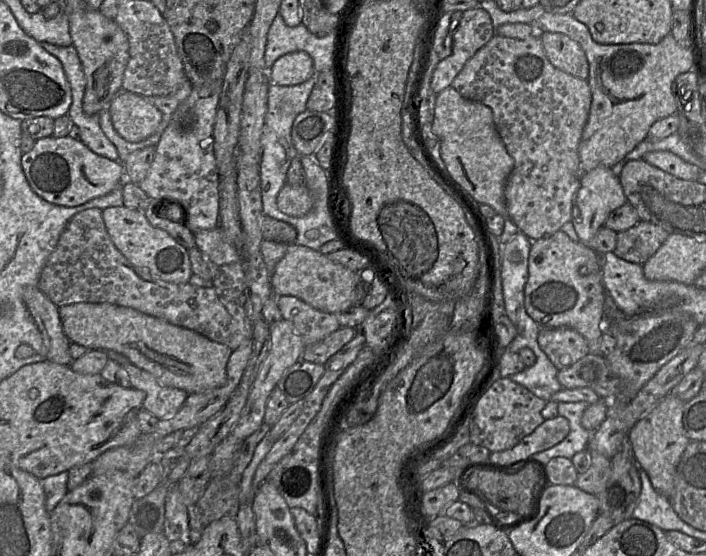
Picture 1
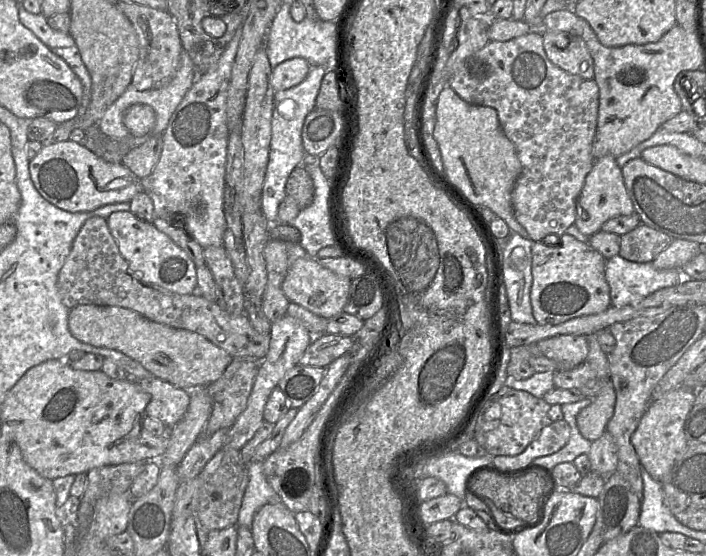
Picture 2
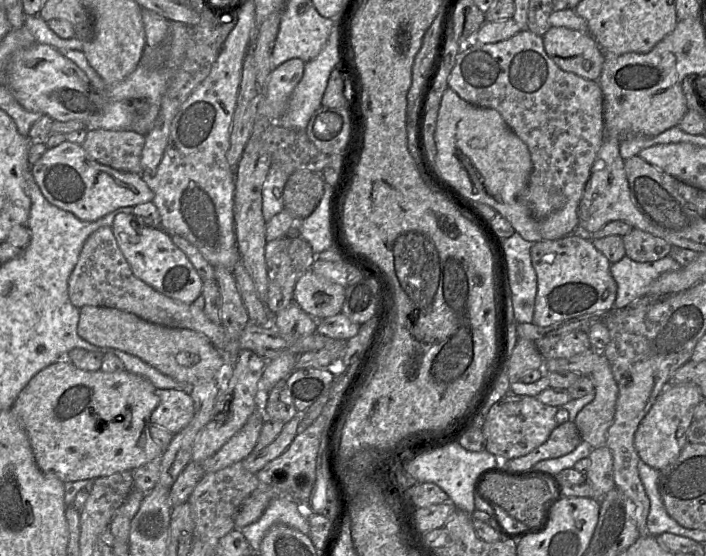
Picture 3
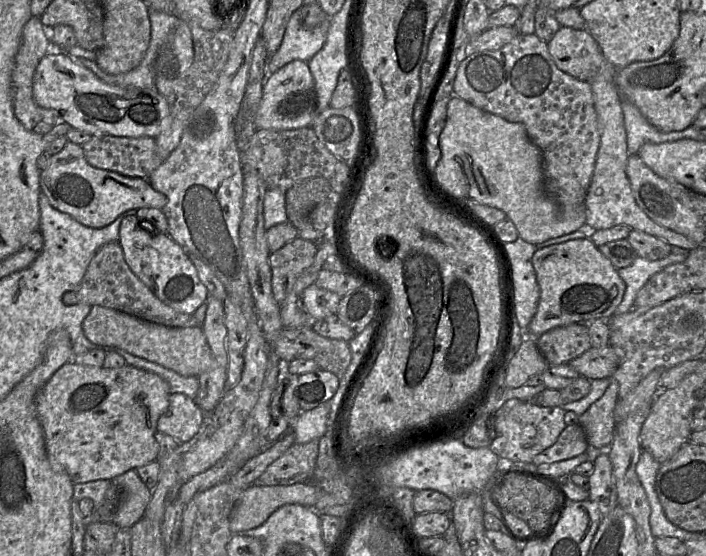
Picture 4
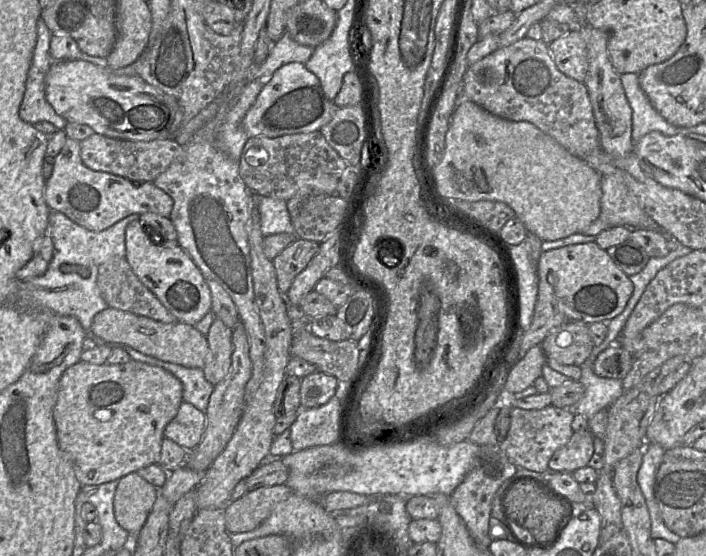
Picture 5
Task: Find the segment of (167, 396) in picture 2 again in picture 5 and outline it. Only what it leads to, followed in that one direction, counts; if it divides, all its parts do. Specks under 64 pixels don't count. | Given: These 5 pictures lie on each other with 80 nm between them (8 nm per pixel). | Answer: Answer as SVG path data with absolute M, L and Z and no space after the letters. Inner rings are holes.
M183 401L175 418L165 427L164 437L191 452L201 442L205 427L205 413Z

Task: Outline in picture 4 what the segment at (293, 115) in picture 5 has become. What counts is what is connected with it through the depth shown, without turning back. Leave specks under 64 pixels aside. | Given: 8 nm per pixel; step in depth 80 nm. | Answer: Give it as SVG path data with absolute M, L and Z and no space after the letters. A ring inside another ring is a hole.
M294 60L267 76L254 124L256 130L292 130L311 127L314 119L320 112L314 78L307 62Z

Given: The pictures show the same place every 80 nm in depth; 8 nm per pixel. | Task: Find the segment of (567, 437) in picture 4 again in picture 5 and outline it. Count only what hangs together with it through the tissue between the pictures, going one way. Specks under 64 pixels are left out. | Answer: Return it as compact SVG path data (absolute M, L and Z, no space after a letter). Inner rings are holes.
M587 430L576 431L566 445L554 452L549 460L549 469L555 472L573 473L588 466L594 452L594 435Z

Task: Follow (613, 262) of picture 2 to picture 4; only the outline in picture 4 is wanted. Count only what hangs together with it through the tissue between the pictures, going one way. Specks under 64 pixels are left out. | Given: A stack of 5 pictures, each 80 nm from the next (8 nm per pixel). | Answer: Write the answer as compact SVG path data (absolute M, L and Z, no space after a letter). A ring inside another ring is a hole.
M673 253L656 261L636 257L630 266L618 269L617 272L625 282L626 288L623 299L617 306L614 315L632 310L638 292L653 275L669 265L683 262L687 257L683 254Z

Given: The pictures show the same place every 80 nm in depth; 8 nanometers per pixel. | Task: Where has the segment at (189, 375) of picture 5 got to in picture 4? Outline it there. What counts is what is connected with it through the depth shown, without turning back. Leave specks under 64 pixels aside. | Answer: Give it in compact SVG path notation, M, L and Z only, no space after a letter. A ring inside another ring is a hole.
M115 346L99 347L99 349L104 350L106 353L108 352L118 353L125 359L127 365L148 372L152 372L160 376L163 380L165 380L168 383L171 393L182 393L191 398L192 400L195 400L199 389L198 377L182 376L173 370L170 370L157 363L130 354L127 351L122 350Z

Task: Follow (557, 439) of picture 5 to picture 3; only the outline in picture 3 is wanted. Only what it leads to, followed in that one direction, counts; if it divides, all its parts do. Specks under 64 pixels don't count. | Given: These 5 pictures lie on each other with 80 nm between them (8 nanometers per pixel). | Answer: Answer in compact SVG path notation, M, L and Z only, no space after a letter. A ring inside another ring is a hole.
M509 391L499 401L491 406L486 415L481 428L486 440L485 450L495 455L502 461L527 455L546 442L551 432L557 427L558 423L555 419L557 411L558 407L543 404L534 396L517 395Z

